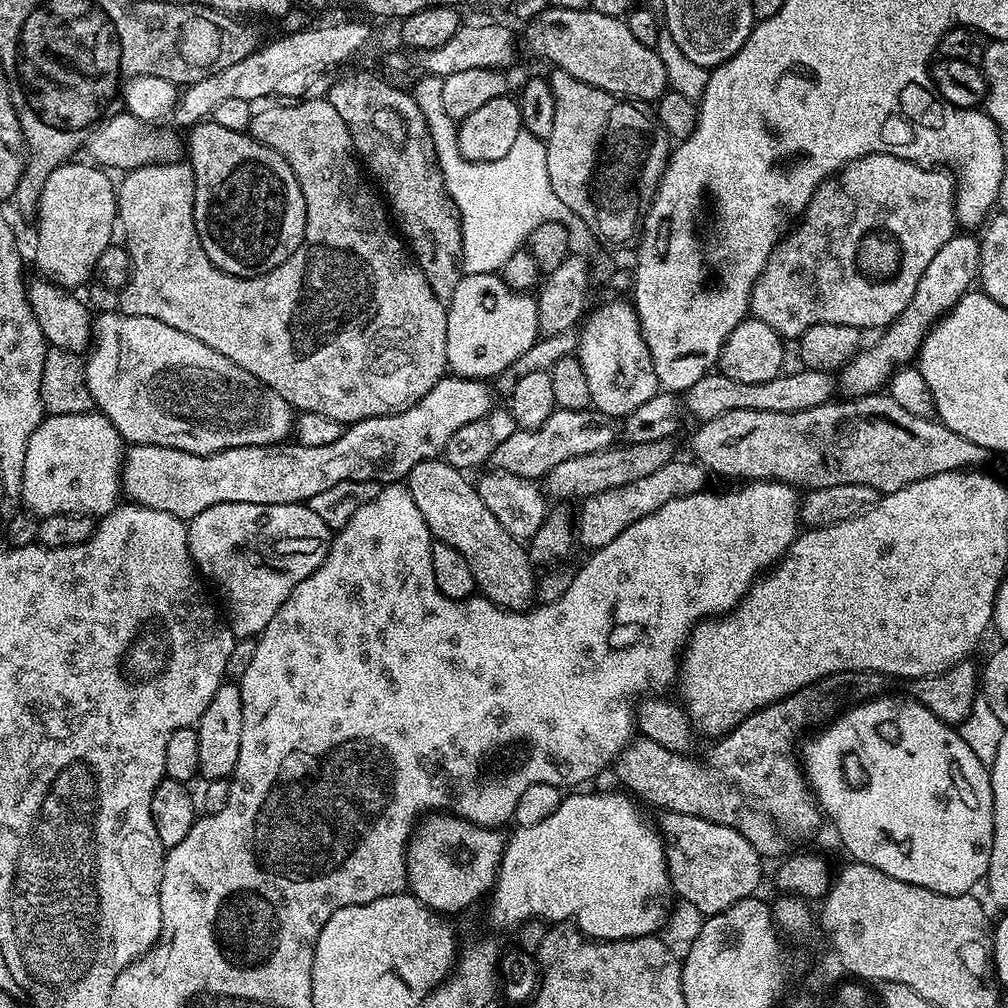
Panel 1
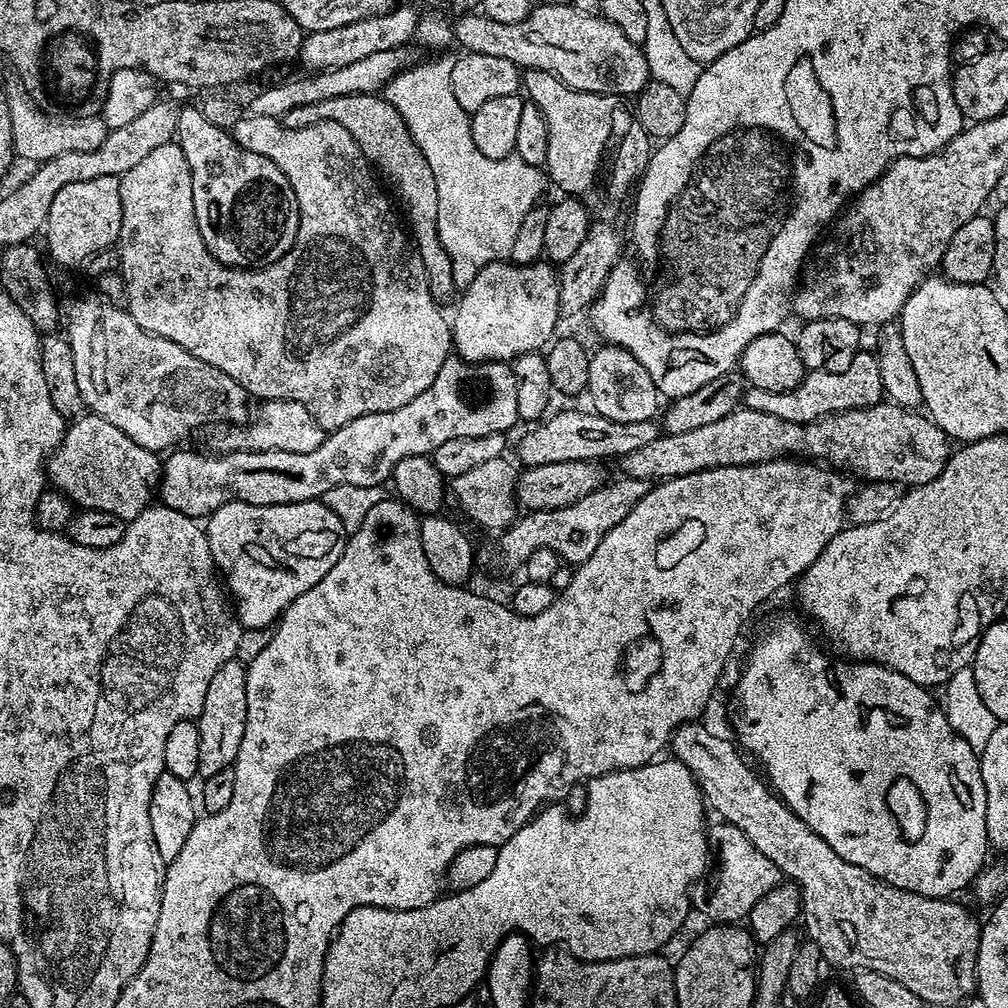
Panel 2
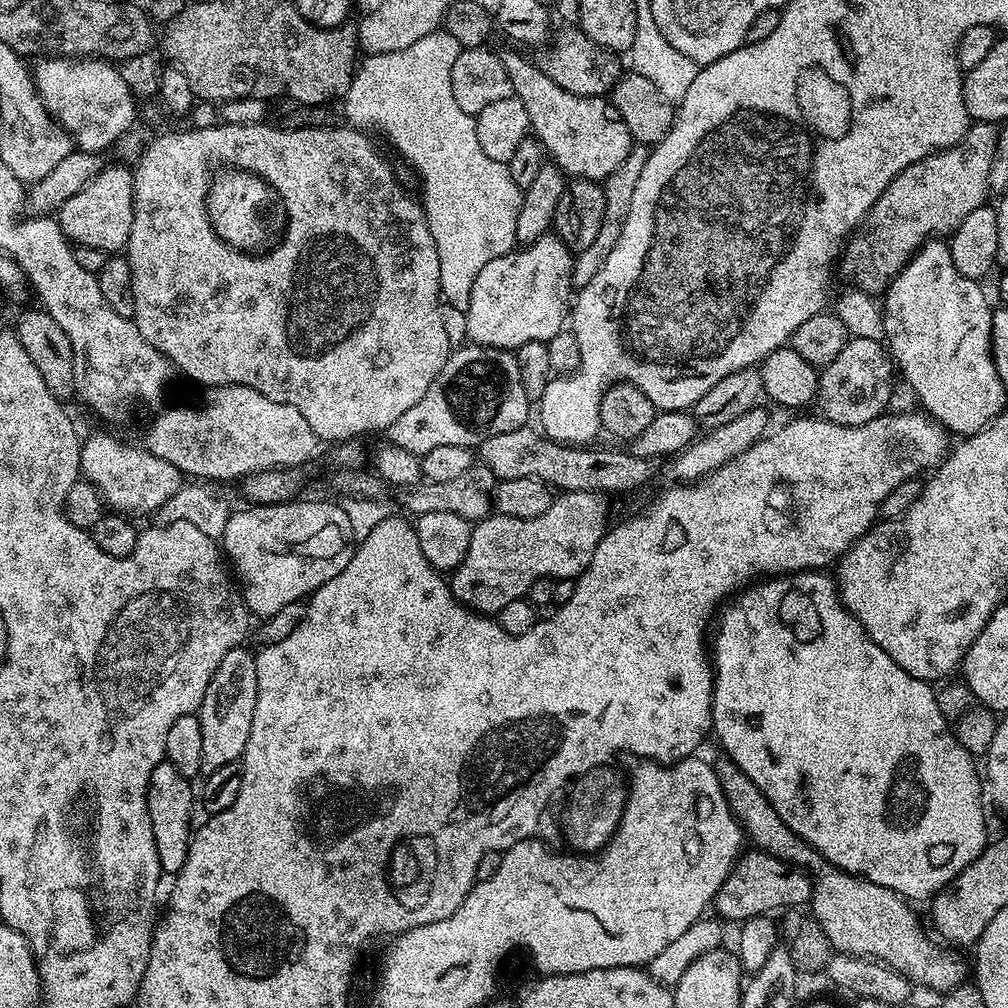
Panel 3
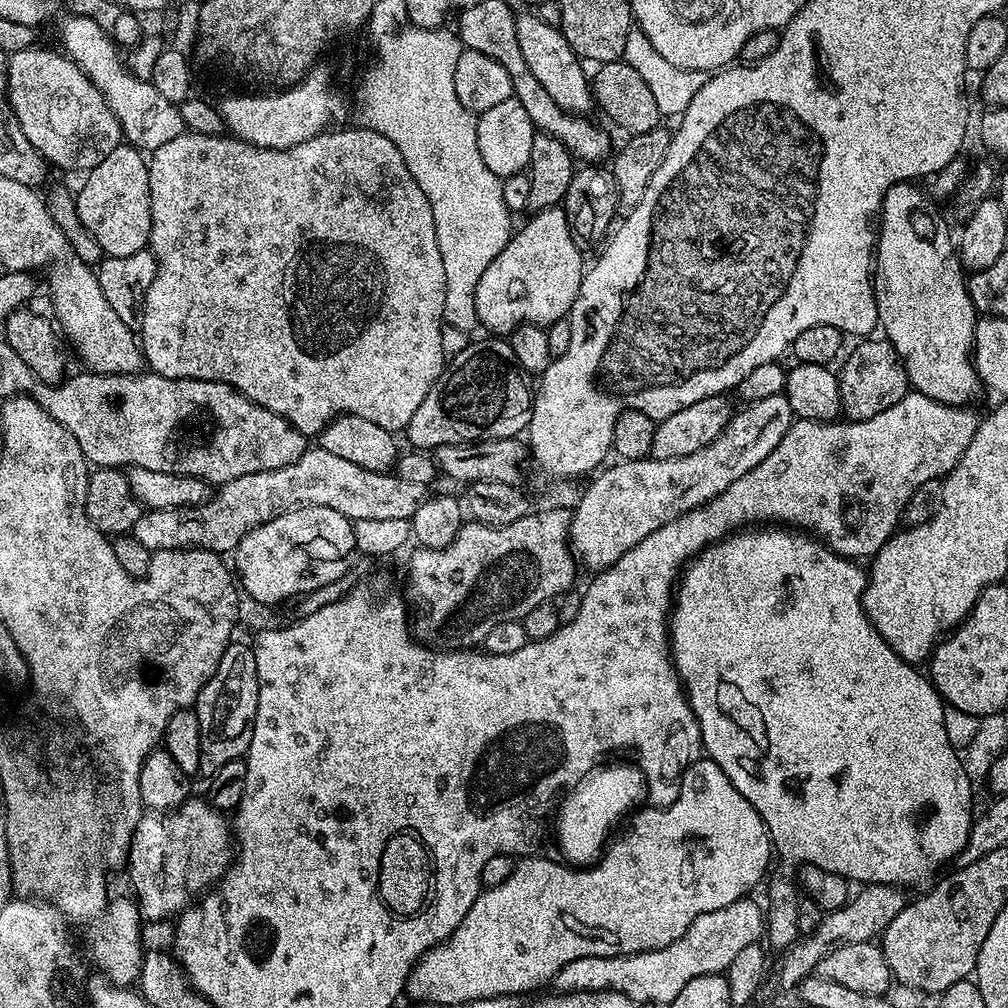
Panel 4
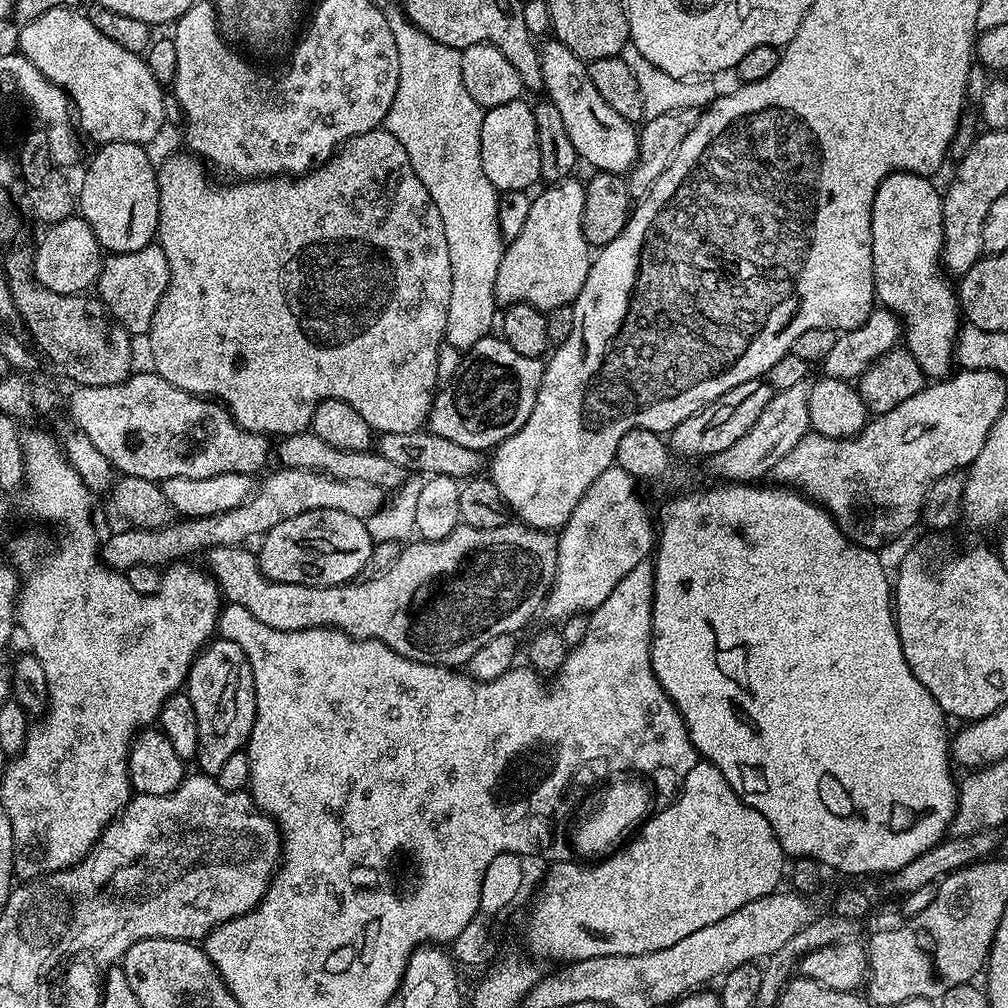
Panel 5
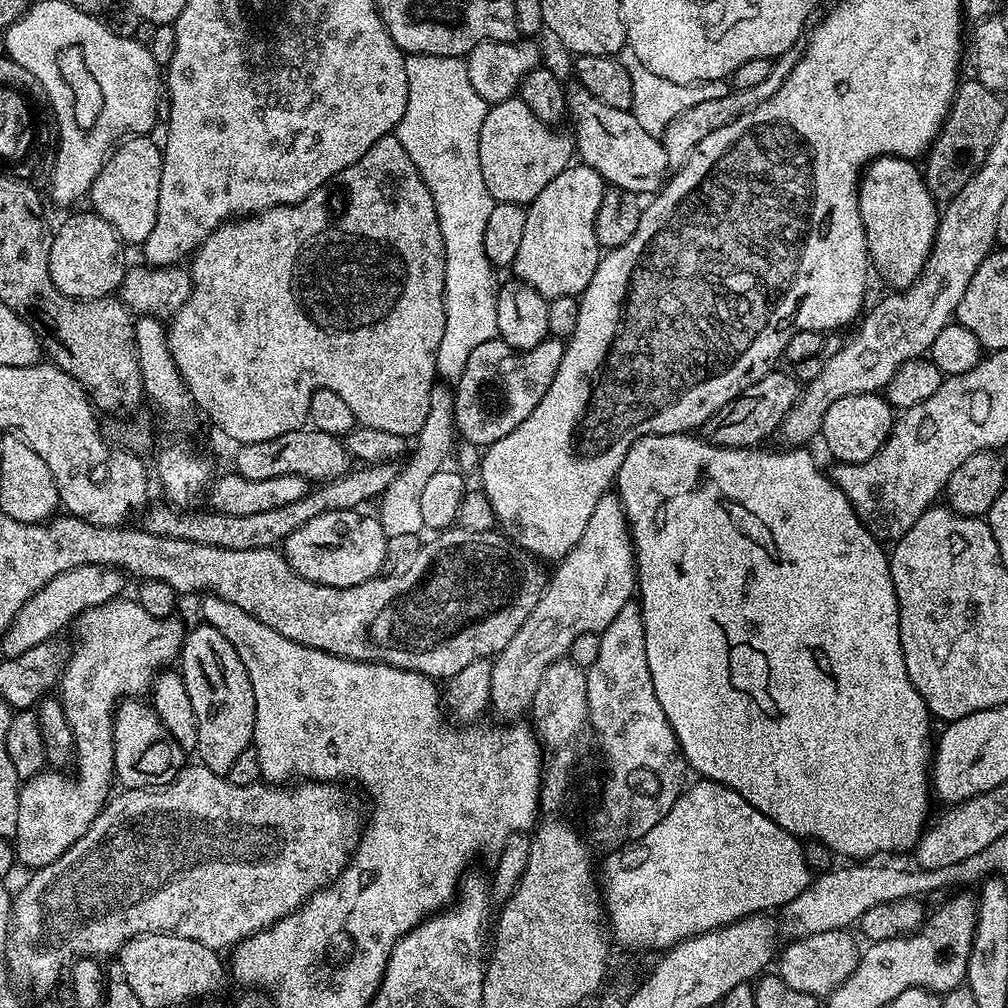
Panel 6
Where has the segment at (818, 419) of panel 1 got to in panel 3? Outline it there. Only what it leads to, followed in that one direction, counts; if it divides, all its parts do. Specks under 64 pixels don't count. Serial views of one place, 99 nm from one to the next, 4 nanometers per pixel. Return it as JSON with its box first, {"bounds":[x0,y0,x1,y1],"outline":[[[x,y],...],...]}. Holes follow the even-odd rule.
{"bounds":[478,426,654,493],"outline":[[[525,426],[518,430],[506,430],[506,434],[494,434],[486,438],[478,446],[479,463],[489,468],[496,475],[497,481],[506,478],[538,478],[561,493],[630,492],[652,476],[654,464],[651,460],[644,460],[627,451],[619,452],[616,448],[565,446],[557,440],[549,440],[533,428]]]}

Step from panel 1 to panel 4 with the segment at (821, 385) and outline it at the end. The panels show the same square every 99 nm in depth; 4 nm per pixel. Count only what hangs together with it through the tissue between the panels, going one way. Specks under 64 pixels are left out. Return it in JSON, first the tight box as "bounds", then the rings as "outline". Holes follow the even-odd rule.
{"bounds":[839,338,910,420],"outline":[[[864,338],[848,356],[844,369],[839,369],[840,410],[848,420],[869,420],[894,406],[910,390],[904,363],[887,339]]]}

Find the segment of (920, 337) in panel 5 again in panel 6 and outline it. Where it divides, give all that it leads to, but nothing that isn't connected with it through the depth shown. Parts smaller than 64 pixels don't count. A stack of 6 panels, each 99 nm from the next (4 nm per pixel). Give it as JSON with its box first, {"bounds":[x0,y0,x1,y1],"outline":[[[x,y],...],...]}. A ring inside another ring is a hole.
{"bounds":[860,156,938,290],"outline":[[[880,156],[876,160],[873,160],[867,168],[864,169],[860,178],[860,215],[862,216],[862,226],[864,227],[864,233],[866,234],[866,246],[868,247],[868,258],[871,267],[889,284],[889,289],[903,290],[909,288],[920,276],[920,272],[926,266],[928,261],[928,255],[932,249],[932,243],[936,237],[936,226],[938,223],[938,201],[932,197],[930,190],[926,186],[924,181],[924,173],[919,167],[911,160],[903,160],[901,156]]]}

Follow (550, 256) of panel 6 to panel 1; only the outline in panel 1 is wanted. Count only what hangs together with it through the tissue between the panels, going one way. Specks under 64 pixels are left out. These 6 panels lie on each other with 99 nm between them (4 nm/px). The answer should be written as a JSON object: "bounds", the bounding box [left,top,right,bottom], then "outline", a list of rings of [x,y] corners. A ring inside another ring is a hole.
{"bounds":[446,274,541,381],"outline":[[[464,274],[461,275],[457,288],[454,289],[454,294],[446,301],[448,309],[448,317],[446,318],[446,358],[448,359],[448,368],[455,375],[464,376],[467,380],[482,380],[487,381],[491,378],[496,378],[500,373],[504,372],[512,363],[518,361],[518,358],[525,354],[526,350],[530,350],[530,346],[534,346],[534,342],[541,335],[540,327],[538,326],[538,306],[536,305],[536,296],[527,292],[515,292],[512,288],[506,286],[503,275],[500,274]]]}

